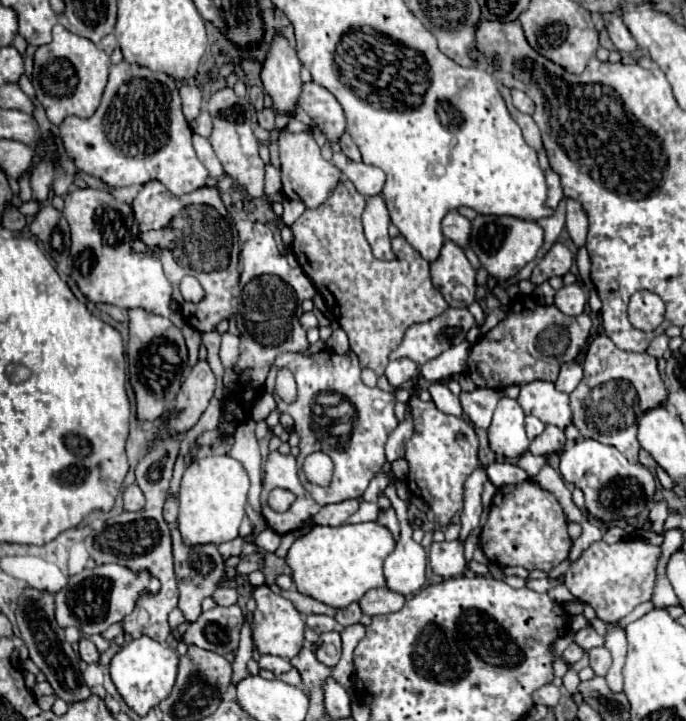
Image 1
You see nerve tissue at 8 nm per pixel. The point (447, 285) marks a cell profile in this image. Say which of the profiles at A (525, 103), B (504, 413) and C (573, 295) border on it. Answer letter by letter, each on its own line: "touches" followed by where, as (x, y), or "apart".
A: apart
B: apart
C: apart

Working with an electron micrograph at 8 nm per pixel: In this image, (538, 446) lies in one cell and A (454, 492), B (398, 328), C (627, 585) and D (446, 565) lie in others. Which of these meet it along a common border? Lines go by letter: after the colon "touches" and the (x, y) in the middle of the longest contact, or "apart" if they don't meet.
A: apart
B: apart
C: apart
D: apart

